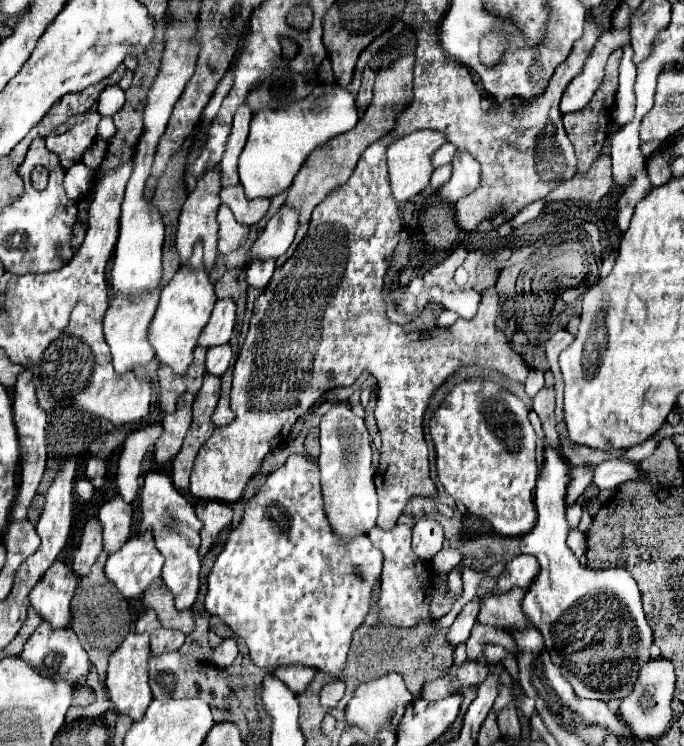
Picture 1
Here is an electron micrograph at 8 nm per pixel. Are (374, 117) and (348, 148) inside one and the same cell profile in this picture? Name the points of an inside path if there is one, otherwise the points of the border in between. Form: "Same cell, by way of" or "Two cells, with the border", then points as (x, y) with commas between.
Same cell, by way of (365, 134)

